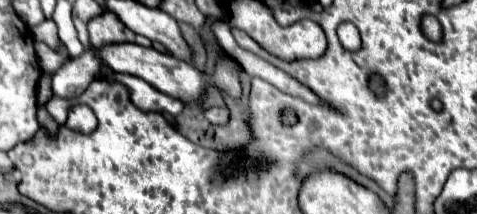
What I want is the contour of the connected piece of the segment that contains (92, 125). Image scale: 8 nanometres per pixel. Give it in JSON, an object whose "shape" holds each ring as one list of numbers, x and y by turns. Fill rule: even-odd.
{"shape":[[79,109,79,116,78,111,71,111,69,114,69,121,68,122,75,122,75,131,89,134,93,132,98,125,98,120,95,115,93,115,93,111,89,111,89,109],[70,114,72,116,70,116],[74,120,77,120,74,121]]}

